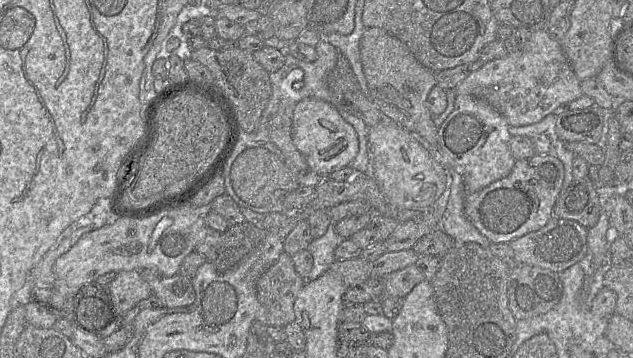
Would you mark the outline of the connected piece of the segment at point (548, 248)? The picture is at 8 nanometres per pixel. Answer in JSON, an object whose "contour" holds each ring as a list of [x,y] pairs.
{"contour":[[[552,216],[541,229],[530,232],[509,243],[514,250],[514,264],[533,265],[560,273],[587,259],[587,234],[588,229],[576,221]]]}

